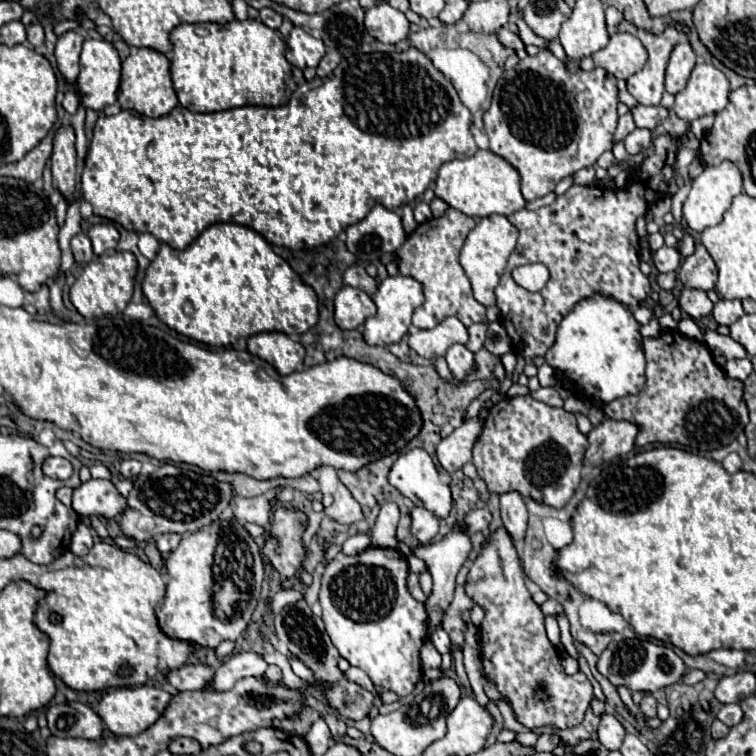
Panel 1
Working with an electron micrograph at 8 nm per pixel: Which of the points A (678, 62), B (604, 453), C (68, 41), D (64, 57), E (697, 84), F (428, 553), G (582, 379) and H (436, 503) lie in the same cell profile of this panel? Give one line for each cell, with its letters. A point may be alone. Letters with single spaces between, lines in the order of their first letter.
A
B
C D
E
F
G
H

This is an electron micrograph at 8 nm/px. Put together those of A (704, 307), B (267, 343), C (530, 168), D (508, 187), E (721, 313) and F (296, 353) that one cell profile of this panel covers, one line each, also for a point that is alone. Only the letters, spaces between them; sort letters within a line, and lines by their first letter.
A
B F
C
D
E

